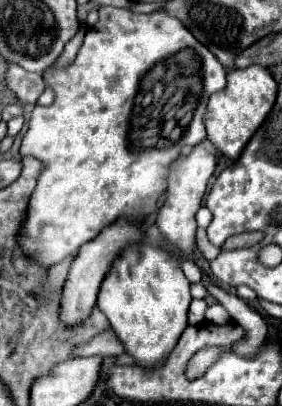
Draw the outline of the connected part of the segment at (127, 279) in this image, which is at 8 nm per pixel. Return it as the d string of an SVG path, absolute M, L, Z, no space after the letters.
M146 244L126 248L104 278L96 302L114 334L124 344L126 354L148 370L168 358L188 326L186 314L192 302L190 282L174 258L172 252Z

